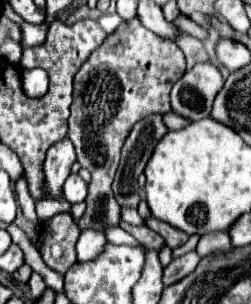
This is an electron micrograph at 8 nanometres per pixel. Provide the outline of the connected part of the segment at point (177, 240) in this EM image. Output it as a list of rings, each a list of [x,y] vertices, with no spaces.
[[[156,218],[146,220],[146,226],[148,226],[150,230],[154,230],[154,232],[158,232],[170,248],[182,246],[182,244],[188,240],[188,234],[186,234],[186,232],[182,232],[182,230],[170,226],[170,224],[166,224],[166,222],[160,222],[160,220],[156,220]]]

